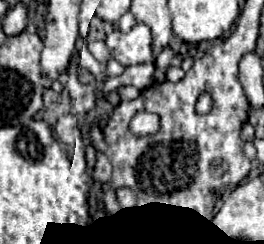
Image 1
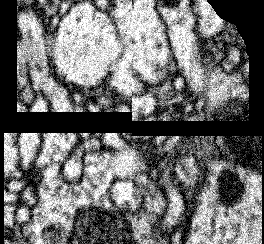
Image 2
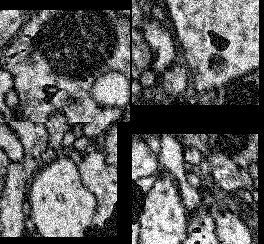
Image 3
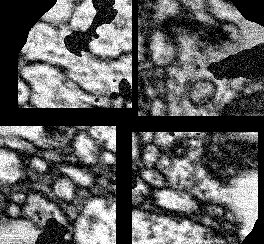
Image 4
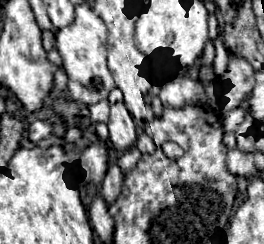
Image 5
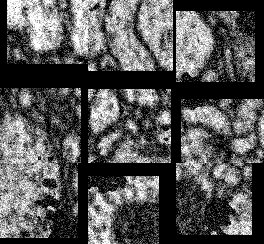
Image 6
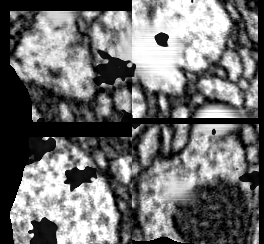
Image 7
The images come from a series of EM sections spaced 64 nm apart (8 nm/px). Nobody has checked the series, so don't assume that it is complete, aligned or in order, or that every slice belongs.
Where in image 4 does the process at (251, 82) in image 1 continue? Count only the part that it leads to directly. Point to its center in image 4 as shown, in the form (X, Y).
(165, 8)

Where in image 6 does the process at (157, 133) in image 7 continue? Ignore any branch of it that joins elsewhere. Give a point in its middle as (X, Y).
(106, 142)

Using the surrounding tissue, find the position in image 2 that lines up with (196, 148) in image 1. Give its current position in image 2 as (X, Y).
(77, 213)

